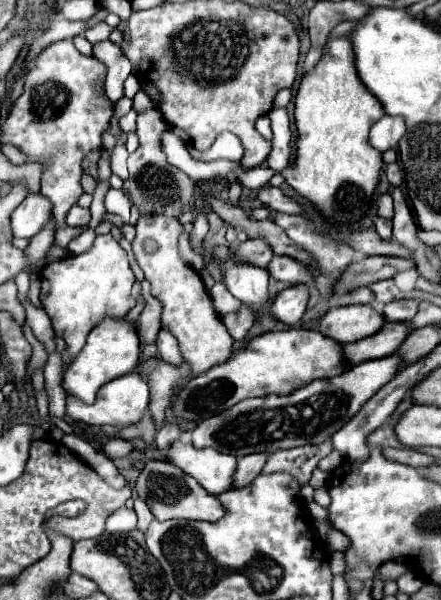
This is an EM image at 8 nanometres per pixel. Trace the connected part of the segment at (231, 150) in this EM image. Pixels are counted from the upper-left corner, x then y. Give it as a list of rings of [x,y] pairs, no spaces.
[[[230,132],[220,134],[210,150],[201,152],[191,145],[187,146],[187,150],[193,158],[204,162],[214,160],[234,160],[234,162],[240,162],[242,156],[244,156],[242,142],[234,134],[230,134]]]

